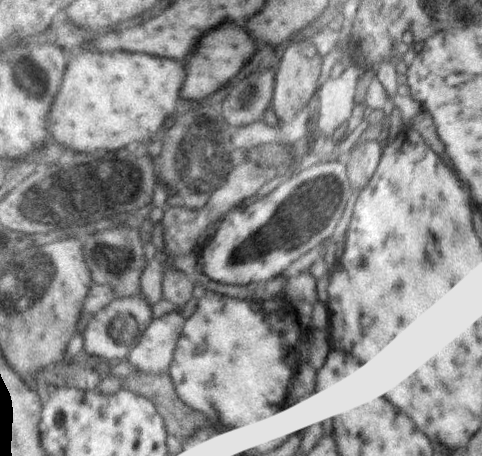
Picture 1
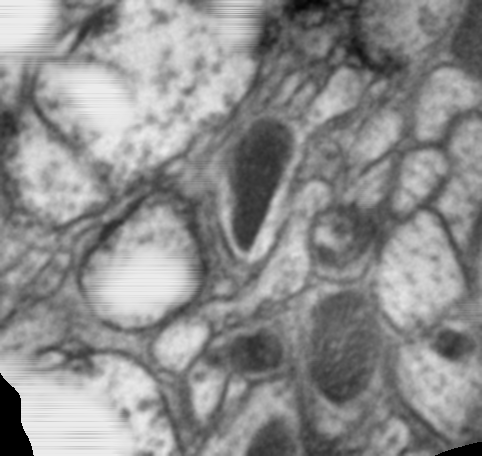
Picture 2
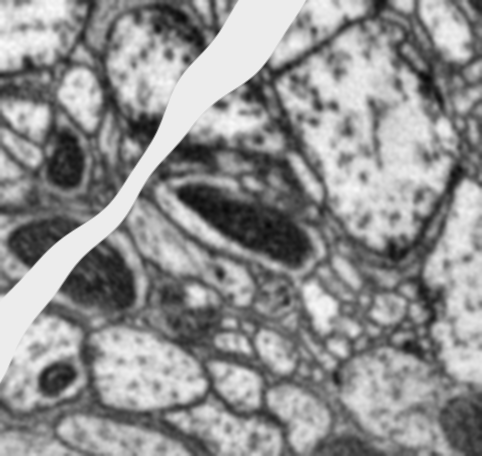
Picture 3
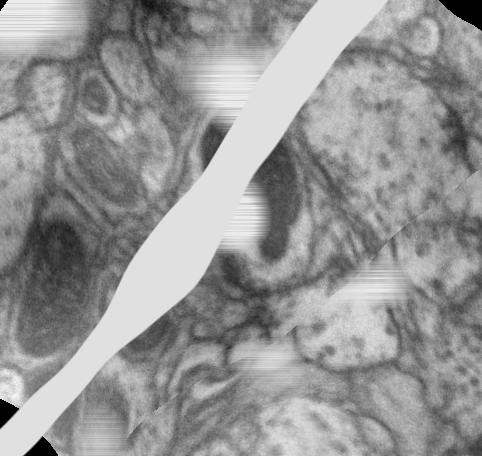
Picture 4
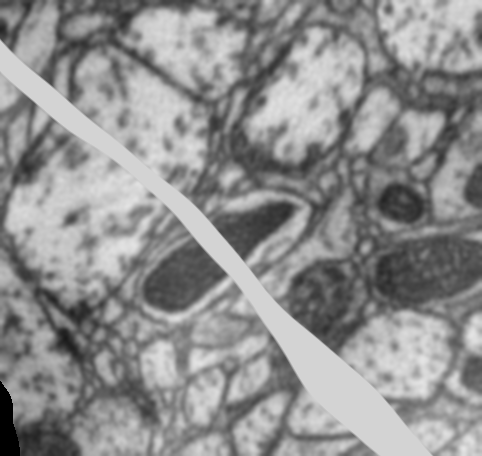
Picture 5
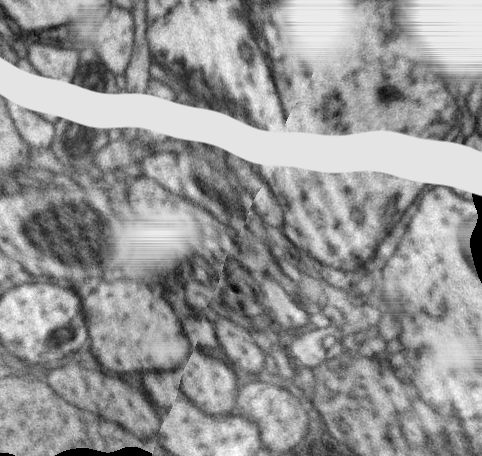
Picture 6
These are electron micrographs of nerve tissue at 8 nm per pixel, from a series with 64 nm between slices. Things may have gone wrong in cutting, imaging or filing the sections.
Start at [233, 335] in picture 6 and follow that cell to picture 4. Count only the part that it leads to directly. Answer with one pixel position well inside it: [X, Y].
[121, 55]

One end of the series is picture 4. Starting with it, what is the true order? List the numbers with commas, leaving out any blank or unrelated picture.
4, 1, 5, 2, 3, 6

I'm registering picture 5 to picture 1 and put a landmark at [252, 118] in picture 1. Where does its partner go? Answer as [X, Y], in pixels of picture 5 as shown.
[242, 371]

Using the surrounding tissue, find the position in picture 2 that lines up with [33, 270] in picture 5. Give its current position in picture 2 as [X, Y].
[211, 4]

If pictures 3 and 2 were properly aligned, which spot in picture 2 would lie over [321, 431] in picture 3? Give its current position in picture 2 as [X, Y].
[450, 75]

